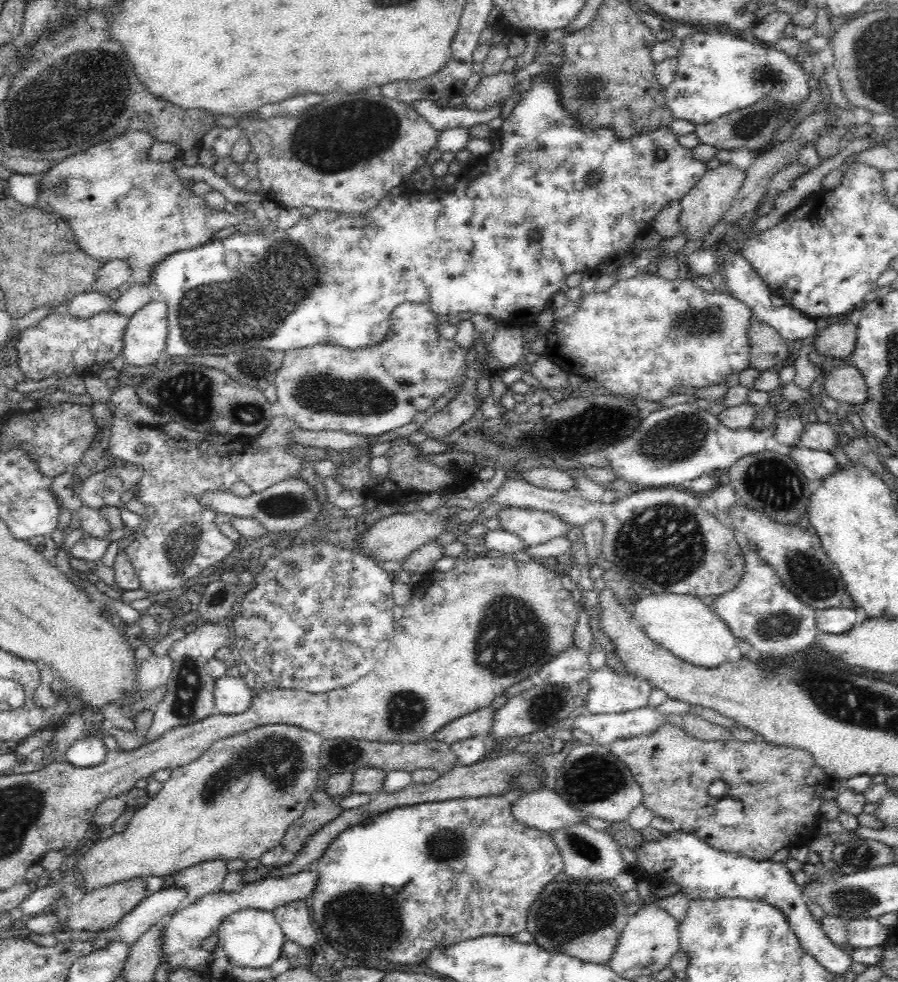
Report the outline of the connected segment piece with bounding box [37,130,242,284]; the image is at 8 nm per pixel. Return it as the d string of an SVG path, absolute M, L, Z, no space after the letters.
M148 130L126 132L80 154L67 156L68 158L60 160L56 166L40 176L37 206L50 214L58 215L69 224L84 255L104 263L123 260L130 269L132 284L151 282L154 266L164 260L164 257L199 248L211 242L217 231L242 220L225 210L208 209L204 197L194 194L190 183L178 178L171 162L152 161L148 154L153 142L153 134Z

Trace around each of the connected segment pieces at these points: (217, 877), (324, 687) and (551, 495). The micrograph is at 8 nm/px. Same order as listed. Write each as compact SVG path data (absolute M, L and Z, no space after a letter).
M210 860L174 874L174 885L185 890L186 902L194 904L206 894L222 891L228 873L225 861Z
M313 540L304 542L300 545L292 544L283 550L277 550L272 558L269 558L262 568L262 571L256 573L253 577L252 588L244 596L242 604L240 604L240 613L232 622L232 634L234 637L234 645L232 649L236 653L238 659L243 661L252 670L257 677L257 681L262 687L273 687L276 689L294 689L303 690L312 694L320 694L330 692L337 688L344 688L352 682L356 682L358 678L366 676L370 670L374 670L374 664L386 655L392 636L394 636L394 618L393 609L395 606L393 600L393 584L395 578L382 569L381 565L372 559L372 557L364 553L346 550L344 548L332 545L328 542Z
M505 479L496 494L488 497L487 502L498 503L502 507L534 508L536 512L551 512L560 520L570 525L582 526L592 519L604 521L604 546L606 556L601 559L609 560L615 570L626 572L628 578L642 582L642 586L650 588L656 594L674 592L680 595L696 597L723 596L738 585L744 576L744 551L734 537L733 529L723 523L717 515L708 513L702 508L701 497L693 492L682 492L675 487L654 487L632 492L614 503L590 502L578 494L558 492L536 487L524 479Z

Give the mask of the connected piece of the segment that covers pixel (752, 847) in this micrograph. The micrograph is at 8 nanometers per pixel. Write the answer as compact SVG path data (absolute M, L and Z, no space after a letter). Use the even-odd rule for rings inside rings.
M665 722L650 735L631 736L612 741L611 753L617 756L630 769L636 782L642 787L642 804L656 817L671 820L673 828L692 833L712 848L724 852L734 852L754 861L768 860L780 848L796 848L809 844L816 834L817 821L820 819L817 803L820 794L830 781L824 769L814 763L810 752L784 745L771 746L759 738L744 742L734 738L732 741L703 741L688 735L682 726ZM714 780L724 780L728 784L726 797L742 801L744 820L738 826L720 826L714 818L714 805L721 797L708 793L708 786Z

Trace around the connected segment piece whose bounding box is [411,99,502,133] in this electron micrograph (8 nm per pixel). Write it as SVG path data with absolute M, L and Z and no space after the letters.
M418 100L411 104L432 128L442 133L444 130L472 127L476 124L485 124L501 117L502 106L494 106L492 110L486 112L472 111L465 106L456 108L438 108L432 100Z

